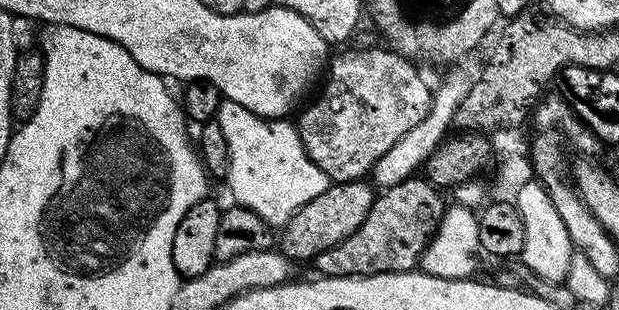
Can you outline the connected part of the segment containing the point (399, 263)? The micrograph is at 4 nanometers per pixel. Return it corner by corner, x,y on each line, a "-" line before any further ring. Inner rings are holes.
418,176
383,189
362,226
338,246
316,256
317,273
323,277
358,277
413,271
444,216
446,201
440,196
443,195
435,185

